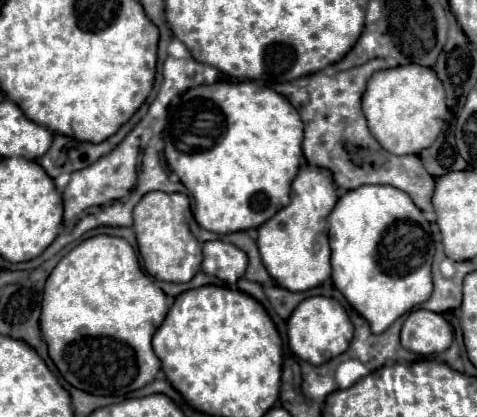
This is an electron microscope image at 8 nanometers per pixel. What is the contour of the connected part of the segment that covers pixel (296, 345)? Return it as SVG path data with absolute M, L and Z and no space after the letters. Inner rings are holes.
M324 296L308 298L308 300L300 302L298 308L292 312L292 316L288 318L290 350L298 358L302 358L314 366L320 366L320 364L340 356L342 352L346 352L348 344L352 340L352 332L354 332L354 328L352 328L352 322L346 314L346 310L334 298L324 298Z

